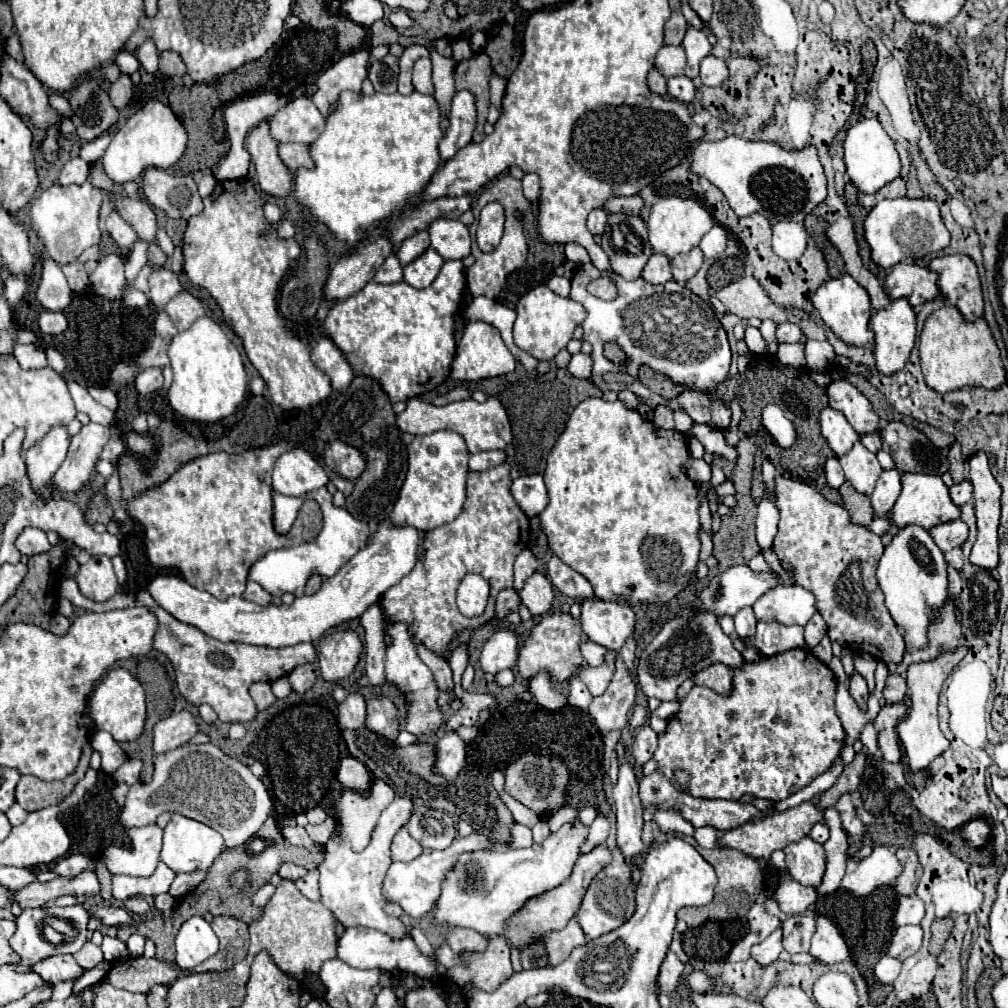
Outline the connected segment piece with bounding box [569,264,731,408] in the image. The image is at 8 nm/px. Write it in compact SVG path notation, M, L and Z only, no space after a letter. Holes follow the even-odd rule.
M593 264L579 266L571 280L569 298L575 302L581 302L587 310L587 318L583 320L581 326L585 330L585 340L593 346L591 380L601 390L619 392L623 388L629 388L639 398L641 404L647 404L649 408L657 408L659 404L669 404L669 402L641 384L641 380L637 378L637 372L641 366L649 366L651 370L667 376L671 382L691 390L699 390L699 392L709 392L717 388L721 380L727 378L729 364L731 364L731 350L727 344L727 334L721 322L715 318L711 304L703 302L691 290L687 290L685 286L673 280L661 286L653 286L653 284L645 284L645 280L641 278L627 282L617 274L613 276L613 282L617 286L617 298L601 300L587 292L587 280L595 280L599 276L601 272L597 272ZM609 340L619 342L619 346L631 358L627 364L627 374L633 378L631 384L603 382L601 376L605 372L621 372L619 364L613 364L603 356L603 344Z

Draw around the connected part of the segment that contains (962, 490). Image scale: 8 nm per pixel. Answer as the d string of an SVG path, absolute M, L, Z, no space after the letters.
M965 480L965 482L961 482L961 484L951 486L951 488L949 488L949 494L951 494L951 500L953 500L955 506L965 506L965 504L969 504L971 498L973 498L973 486Z

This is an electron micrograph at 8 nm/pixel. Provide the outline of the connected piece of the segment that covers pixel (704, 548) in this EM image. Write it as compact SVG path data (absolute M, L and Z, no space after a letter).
M699 528L699 540L701 540L701 554L699 554L699 560L705 562L707 556L711 556L711 550L713 550L713 542L711 542L711 536Z

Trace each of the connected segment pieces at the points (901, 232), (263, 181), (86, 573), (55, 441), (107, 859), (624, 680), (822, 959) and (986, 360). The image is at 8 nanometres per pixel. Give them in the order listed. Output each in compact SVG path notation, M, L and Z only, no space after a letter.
M897 198L897 200L881 200L875 204L875 208L865 218L865 240L871 248L871 260L889 270L891 266L899 262L915 262L921 260L933 252L943 250L949 246L949 230L945 228L939 204L921 198Z
M267 122L253 128L247 136L247 150L257 172L257 184L263 194L287 196L293 178L277 156L277 140L269 136Z
M93 556L87 564L79 568L75 580L81 594L95 602L105 602L113 598L120 588L111 560L107 556Z
M53 428L41 444L29 448L25 452L25 464L27 464L27 476L31 482L31 488L37 492L41 486L45 486L57 468L63 464L69 448L69 434L67 428Z
M155 824L147 828L125 828L127 836L133 842L131 854L119 852L103 852L103 862L107 864L111 874L127 874L135 878L153 876L159 864L161 852L161 828Z
M617 658L617 672L605 690L603 696L593 698L589 706L589 714L595 720L601 734L623 730L629 718L629 712L635 704L635 682L633 676L627 674L625 664L621 658Z
M827 916L817 918L817 932L811 938L809 954L823 966L833 966L837 962L847 960L849 956L847 942L831 918Z
M943 306L925 320L919 336L919 360L925 384L939 394L947 394L965 386L983 386L991 390L1005 384L999 348L987 322L983 318L967 322L953 306Z

